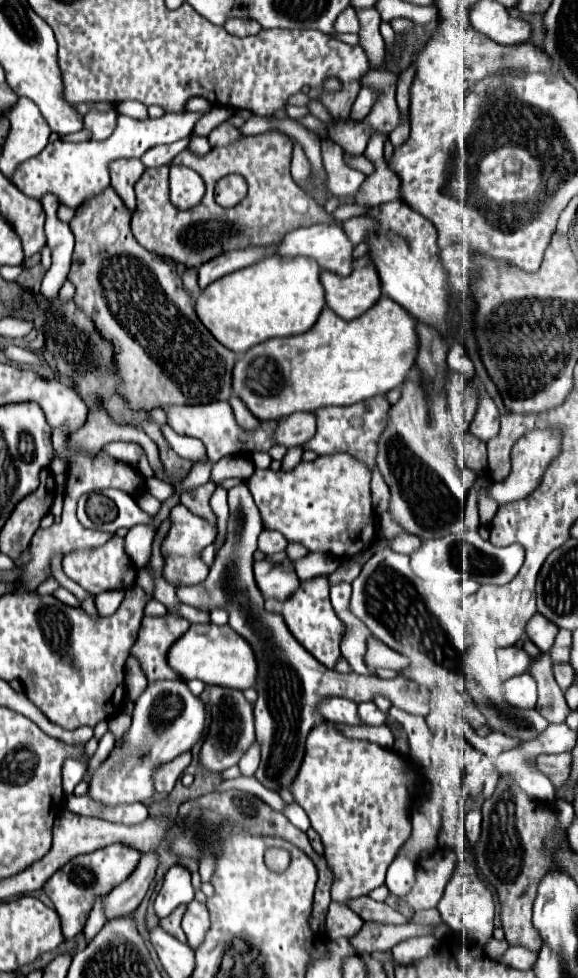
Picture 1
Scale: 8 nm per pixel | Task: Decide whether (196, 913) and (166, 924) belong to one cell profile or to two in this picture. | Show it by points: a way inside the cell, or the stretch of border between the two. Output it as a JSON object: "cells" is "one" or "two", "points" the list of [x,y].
{"cells":"two","points":[[187,904],[187,909],[184,913],[181,922],[181,926],[184,930],[187,943]]}

